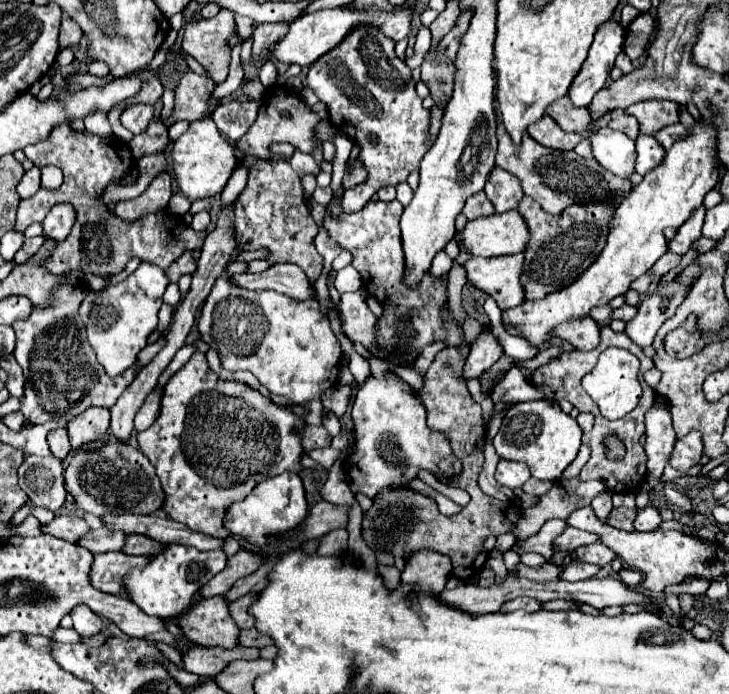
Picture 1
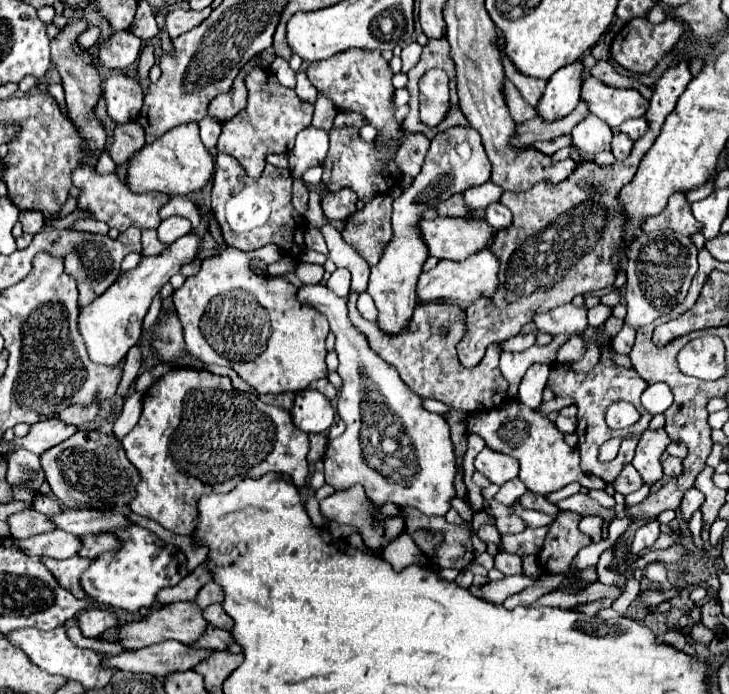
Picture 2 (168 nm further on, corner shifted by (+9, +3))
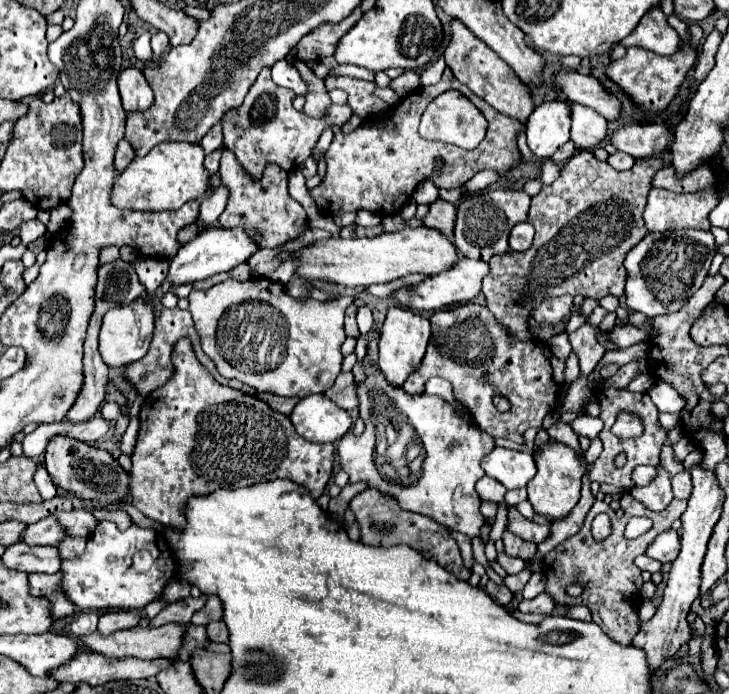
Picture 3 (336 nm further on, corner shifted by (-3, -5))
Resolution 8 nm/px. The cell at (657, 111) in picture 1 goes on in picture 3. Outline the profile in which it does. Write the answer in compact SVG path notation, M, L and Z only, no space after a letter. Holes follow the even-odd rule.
M560 72L556 76L556 86L568 100L600 112L608 122L620 120L622 102L608 88L604 88L598 78L584 76L580 72Z

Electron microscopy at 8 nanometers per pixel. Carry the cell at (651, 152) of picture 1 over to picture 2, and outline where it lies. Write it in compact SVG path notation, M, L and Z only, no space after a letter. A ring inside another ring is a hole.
M616 134L616 136L612 138L612 154L614 154L614 158L616 158L616 160L624 160L624 158L630 154L632 146L634 146L634 142L632 142L628 136Z

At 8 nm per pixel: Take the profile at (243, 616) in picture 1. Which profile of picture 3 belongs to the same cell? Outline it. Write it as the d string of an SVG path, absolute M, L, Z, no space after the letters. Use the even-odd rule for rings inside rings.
M222 620L208 624L206 630L208 630L208 636L210 636L212 642L228 642L228 638L230 638L228 628L226 628L226 624Z

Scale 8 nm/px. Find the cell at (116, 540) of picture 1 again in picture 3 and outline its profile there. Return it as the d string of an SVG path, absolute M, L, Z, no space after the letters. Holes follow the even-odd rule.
M24 542L12 544L2 554L4 566L16 568L22 572L46 572L56 574L62 564L58 546L28 546Z

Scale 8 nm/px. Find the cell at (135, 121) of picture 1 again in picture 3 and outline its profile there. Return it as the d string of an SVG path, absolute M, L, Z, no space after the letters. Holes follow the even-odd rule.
M134 66L126 68L118 76L118 88L126 112L144 112L154 104L154 92L148 86L148 80Z

